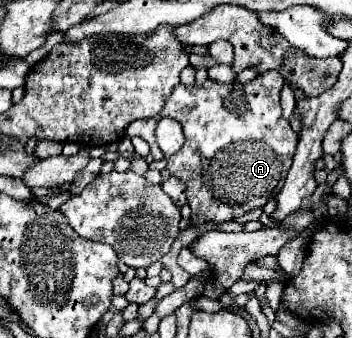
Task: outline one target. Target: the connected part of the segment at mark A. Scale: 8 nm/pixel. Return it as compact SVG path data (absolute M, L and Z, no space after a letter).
M268 71L258 75L256 79L248 83L218 83L212 79L206 79L202 85L182 85L178 83L172 97L160 111L160 117L172 117L182 125L184 131L184 145L178 153L164 157L162 149L156 143L156 125L158 119L138 119L128 125L126 135L128 137L142 137L150 145L150 153L154 159L166 159L168 171L182 179L188 189L188 205L192 209L192 221L190 225L206 223L206 221L232 221L234 217L254 209L262 207L266 199L272 199L280 187L284 185L284 177L292 165L292 157L296 153L296 141L298 135L292 131L290 123L282 117L282 107L280 107L280 89L284 85L284 77L276 71Z

